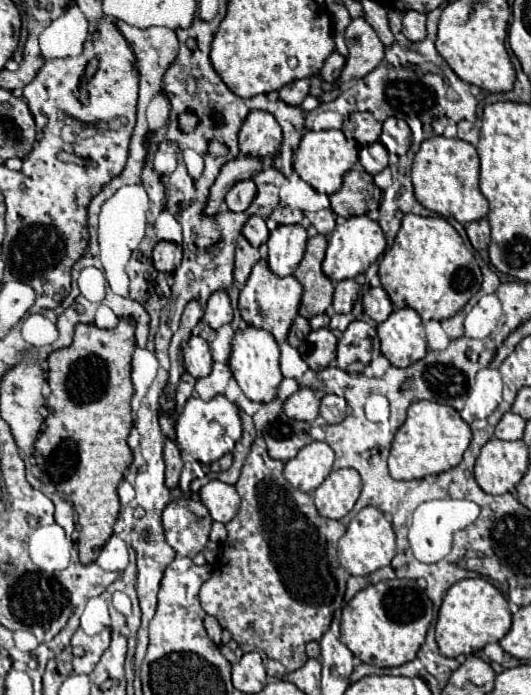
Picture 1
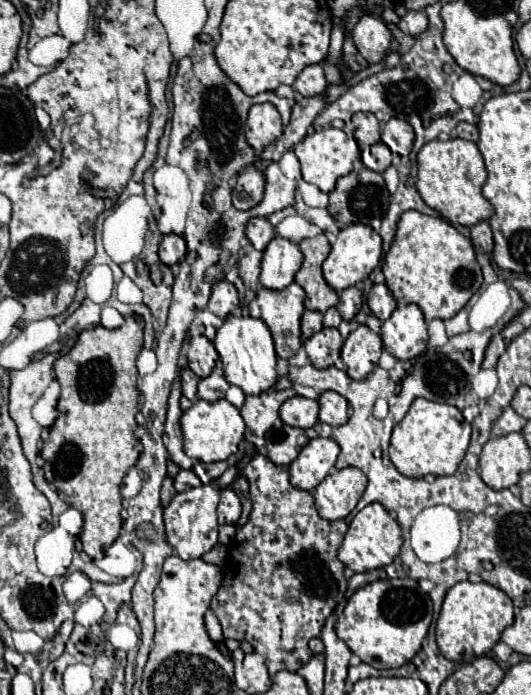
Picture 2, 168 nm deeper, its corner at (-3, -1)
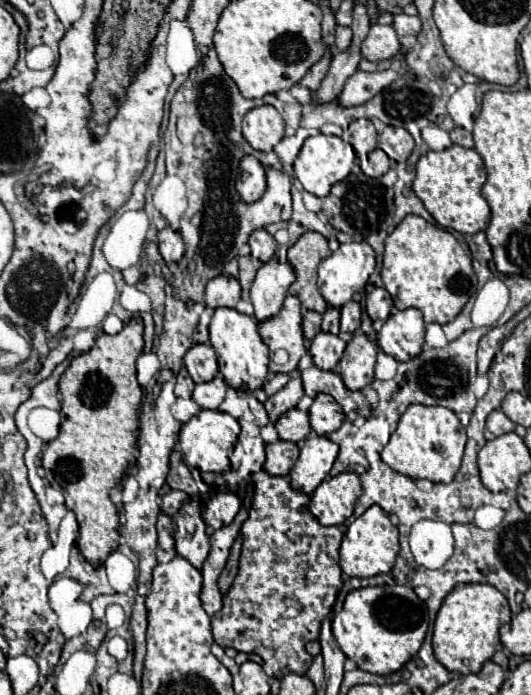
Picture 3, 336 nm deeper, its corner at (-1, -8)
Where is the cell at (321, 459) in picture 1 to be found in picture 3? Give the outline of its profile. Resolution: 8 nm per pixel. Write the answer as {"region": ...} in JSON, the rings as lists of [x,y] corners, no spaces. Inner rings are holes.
{"region":[[[316,433],[306,437],[304,447],[300,449],[300,457],[290,469],[290,483],[296,491],[312,495],[314,489],[324,481],[330,473],[332,463],[338,455],[338,445],[328,437],[320,437]]]}

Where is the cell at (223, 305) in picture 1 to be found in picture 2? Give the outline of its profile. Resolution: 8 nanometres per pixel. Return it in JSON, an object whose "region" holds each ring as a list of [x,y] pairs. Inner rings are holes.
{"region":[[[220,280],[212,286],[212,296],[210,296],[210,302],[208,302],[208,310],[212,314],[216,314],[218,318],[224,320],[230,314],[234,314],[238,306],[240,306],[240,300],[238,300],[234,284]]]}

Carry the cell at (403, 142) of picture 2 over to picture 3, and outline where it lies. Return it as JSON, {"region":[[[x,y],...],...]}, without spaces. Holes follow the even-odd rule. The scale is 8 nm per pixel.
{"region":[[[388,125],[380,135],[378,135],[378,147],[396,163],[404,163],[412,149],[414,149],[414,139],[404,127],[392,127]]]}

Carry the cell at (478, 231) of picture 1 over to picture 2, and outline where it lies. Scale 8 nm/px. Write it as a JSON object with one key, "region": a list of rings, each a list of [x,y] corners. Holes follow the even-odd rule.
{"region":[[[478,222],[470,228],[471,240],[475,249],[484,250],[484,252],[492,252],[494,248],[494,240],[492,240],[492,230],[488,222]]]}

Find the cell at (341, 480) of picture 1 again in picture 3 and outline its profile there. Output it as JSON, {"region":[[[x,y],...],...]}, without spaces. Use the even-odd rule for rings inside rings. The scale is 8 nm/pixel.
{"region":[[[340,473],[324,479],[312,493],[310,511],[322,525],[342,525],[352,513],[362,485],[356,473]]]}

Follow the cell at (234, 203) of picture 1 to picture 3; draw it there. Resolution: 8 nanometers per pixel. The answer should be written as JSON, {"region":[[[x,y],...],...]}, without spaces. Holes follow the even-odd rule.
{"region":[[[244,155],[240,159],[240,177],[236,181],[236,189],[244,203],[258,201],[266,191],[266,169],[256,157]]]}

